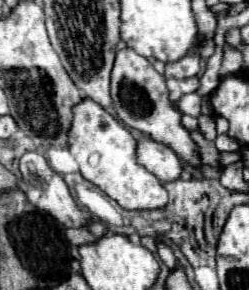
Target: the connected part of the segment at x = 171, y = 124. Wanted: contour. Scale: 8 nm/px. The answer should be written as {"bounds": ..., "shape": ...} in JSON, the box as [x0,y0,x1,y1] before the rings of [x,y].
{"bounds":[111,48,203,168],"shape":[[[123,48],[117,52],[115,66],[111,72],[111,100],[113,100],[113,108],[117,112],[117,118],[125,126],[135,128],[141,134],[149,136],[151,140],[169,146],[189,166],[193,166],[193,168],[203,166],[201,156],[199,156],[199,148],[193,142],[189,130],[181,122],[183,114],[169,100],[169,90],[167,90],[165,78],[159,72],[155,72],[155,68],[151,66],[151,62],[147,58],[139,56],[131,48]]]}

